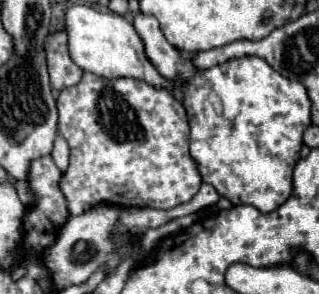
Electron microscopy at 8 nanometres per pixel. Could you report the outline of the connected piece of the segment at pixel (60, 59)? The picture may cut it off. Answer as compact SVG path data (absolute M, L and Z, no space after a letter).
M65 29L49 33L43 41L43 47L45 47L49 77L51 77L51 87L61 91L77 85L83 77L83 69L75 65L75 61L69 57Z

